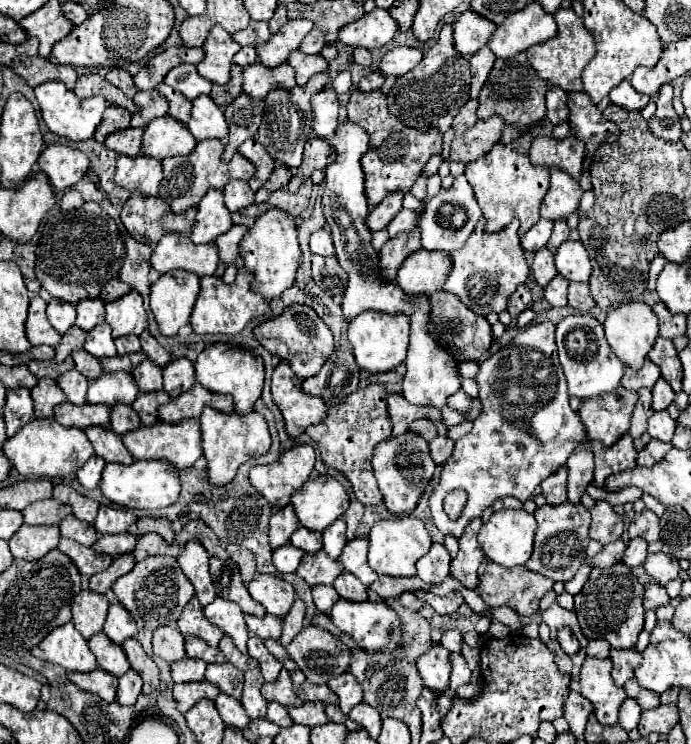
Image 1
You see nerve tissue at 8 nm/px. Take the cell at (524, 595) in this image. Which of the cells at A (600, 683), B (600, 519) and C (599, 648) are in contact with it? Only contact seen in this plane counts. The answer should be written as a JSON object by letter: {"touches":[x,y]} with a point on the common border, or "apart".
{"A":"apart","B":"apart","C":"apart"}

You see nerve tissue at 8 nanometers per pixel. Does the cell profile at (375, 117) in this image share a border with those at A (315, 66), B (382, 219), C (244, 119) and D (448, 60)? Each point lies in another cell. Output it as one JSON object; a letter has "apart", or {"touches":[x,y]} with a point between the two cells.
{"A":"apart","B":{"touches":[387,195]},"C":"apart","D":{"touches":[407,125]}}

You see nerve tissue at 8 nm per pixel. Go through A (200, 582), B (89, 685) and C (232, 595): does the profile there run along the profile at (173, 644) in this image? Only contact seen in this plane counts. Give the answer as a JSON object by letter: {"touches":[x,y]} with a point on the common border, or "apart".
{"A":"apart","B":"apart","C":"apart"}

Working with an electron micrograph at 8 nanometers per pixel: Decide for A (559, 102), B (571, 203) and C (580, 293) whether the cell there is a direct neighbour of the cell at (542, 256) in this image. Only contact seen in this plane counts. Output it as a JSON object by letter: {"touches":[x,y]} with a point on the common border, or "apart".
{"A":"apart","B":"apart","C":"apart"}

